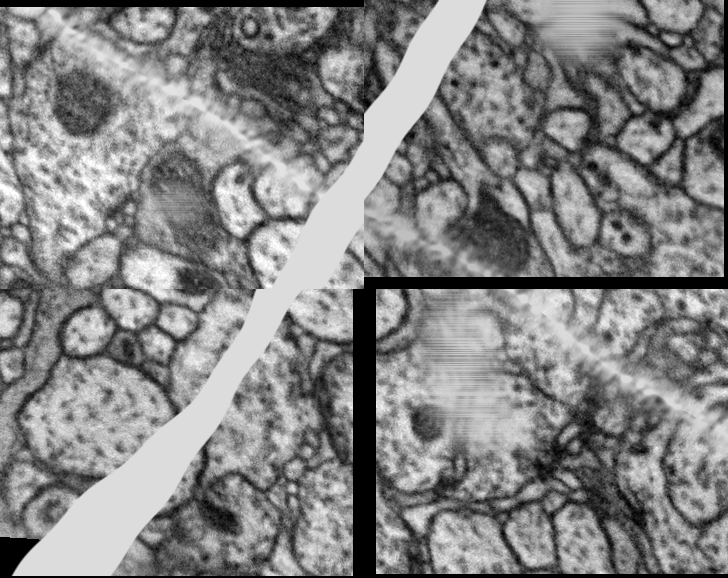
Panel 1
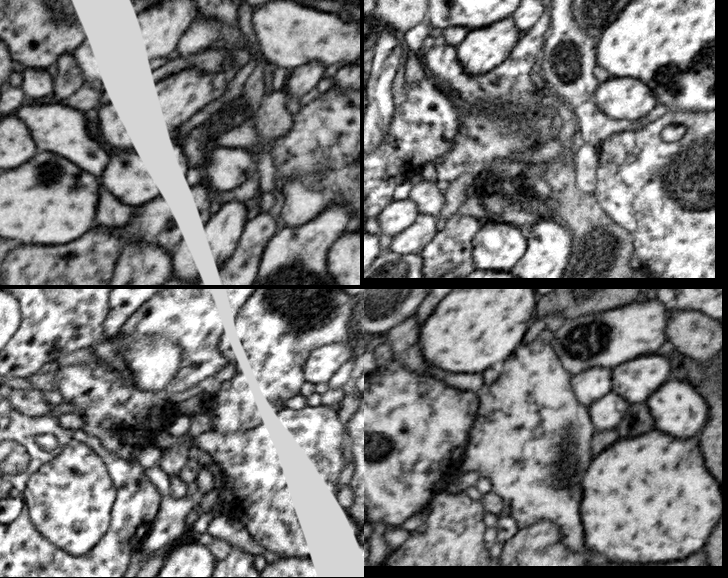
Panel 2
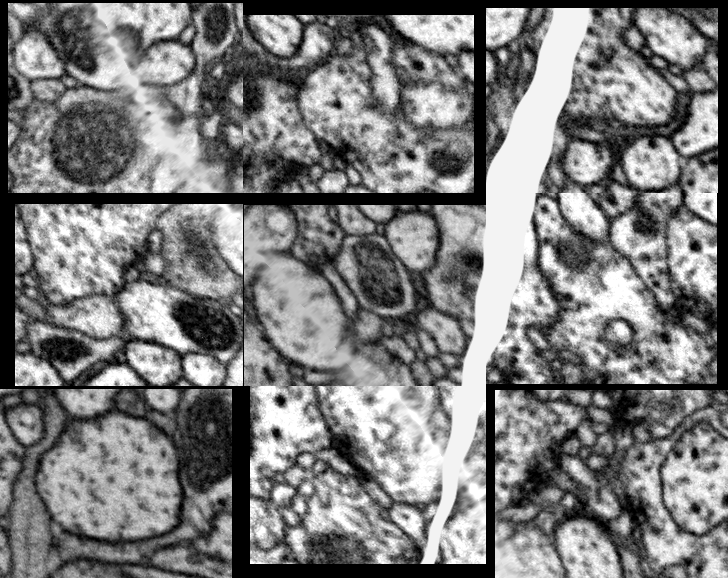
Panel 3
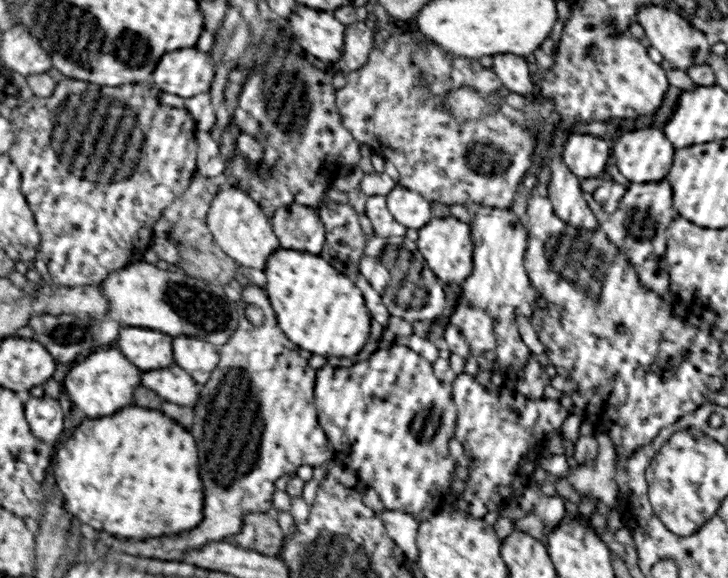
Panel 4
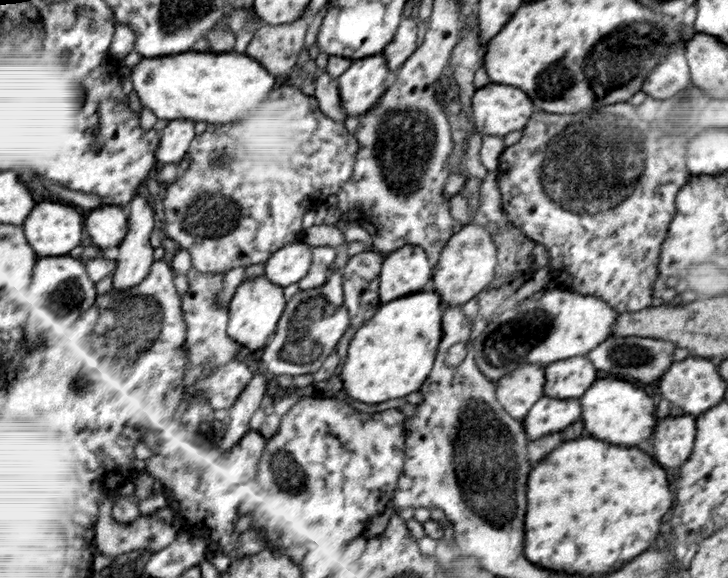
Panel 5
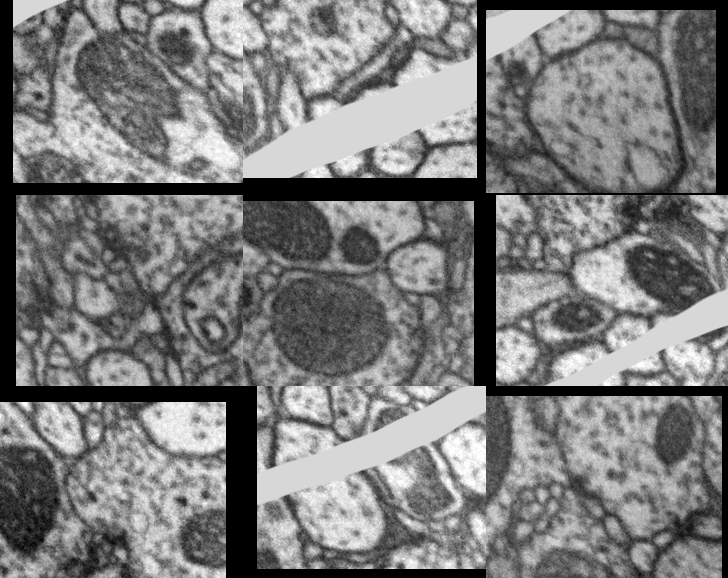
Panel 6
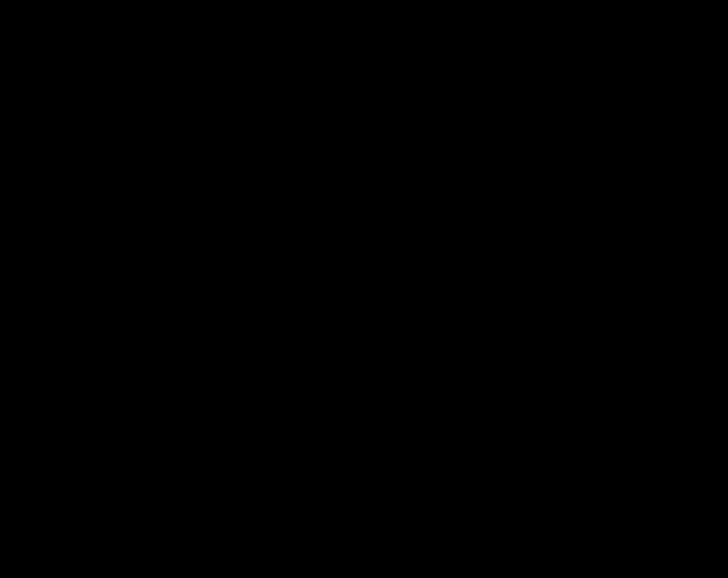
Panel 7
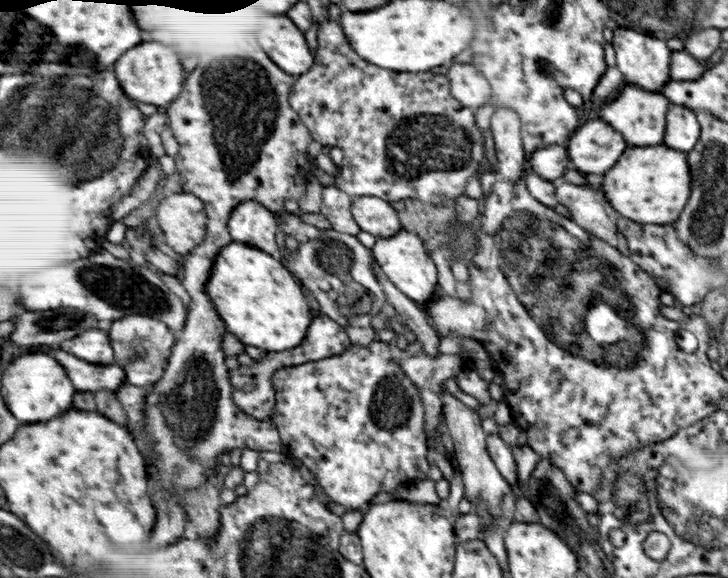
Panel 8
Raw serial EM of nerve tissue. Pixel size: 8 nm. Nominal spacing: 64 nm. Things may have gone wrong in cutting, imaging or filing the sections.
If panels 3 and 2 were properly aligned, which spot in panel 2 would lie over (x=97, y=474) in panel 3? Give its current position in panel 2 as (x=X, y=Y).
(x=666, y=498)

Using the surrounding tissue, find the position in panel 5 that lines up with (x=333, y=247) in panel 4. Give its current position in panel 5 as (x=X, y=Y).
(x=370, y=295)

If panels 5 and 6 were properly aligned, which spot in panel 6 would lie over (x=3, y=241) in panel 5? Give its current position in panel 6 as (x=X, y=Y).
(x=447, y=159)

